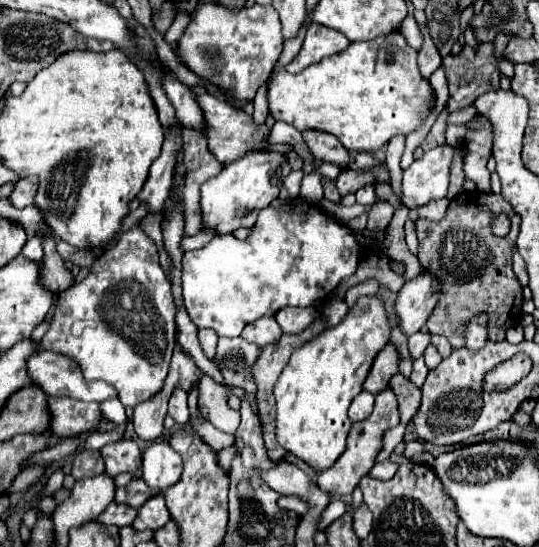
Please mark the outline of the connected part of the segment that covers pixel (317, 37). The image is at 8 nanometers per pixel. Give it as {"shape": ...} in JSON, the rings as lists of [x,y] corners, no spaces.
{"shape":[[[312,21],[310,27],[308,27],[308,33],[306,33],[306,39],[304,39],[304,45],[302,45],[300,53],[284,69],[288,73],[300,73],[310,63],[318,63],[324,57],[340,53],[348,45],[350,45],[350,41],[346,41],[346,37],[342,37],[342,33],[338,33],[334,29],[326,29],[324,25],[314,25],[314,21]]]}

